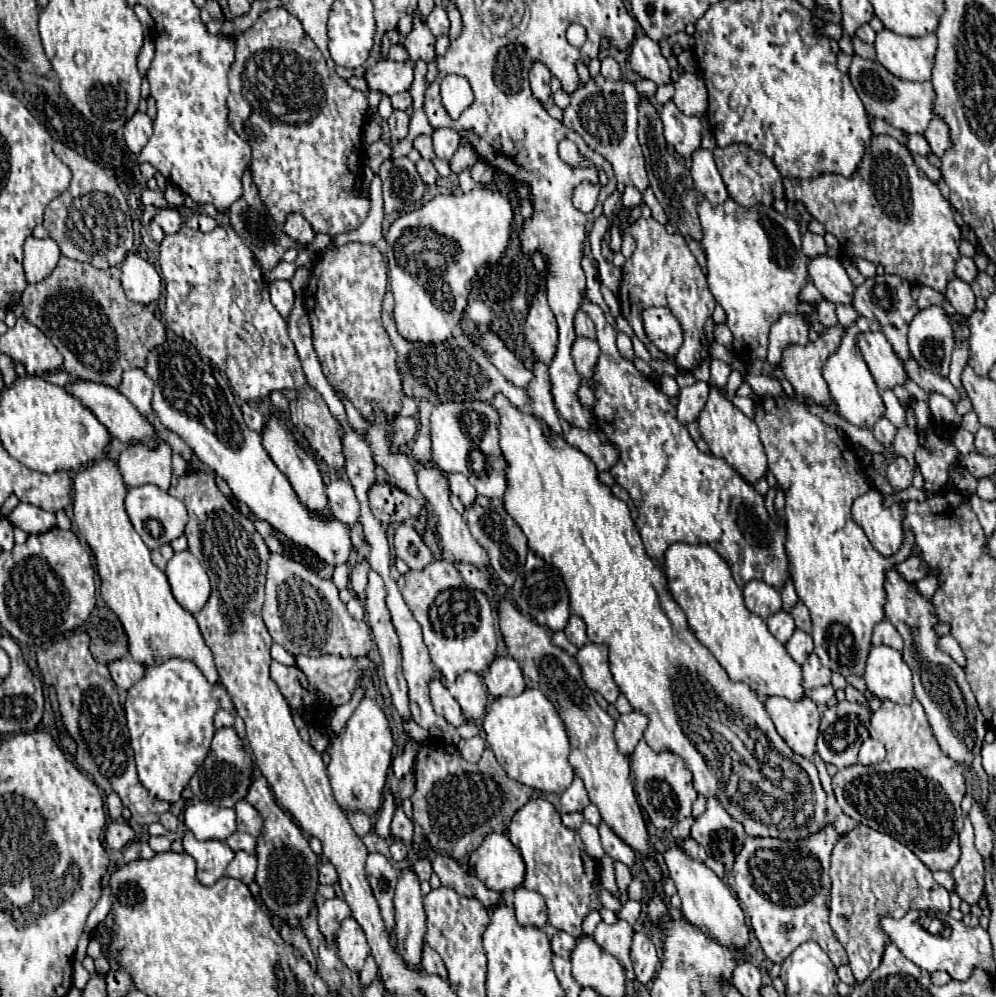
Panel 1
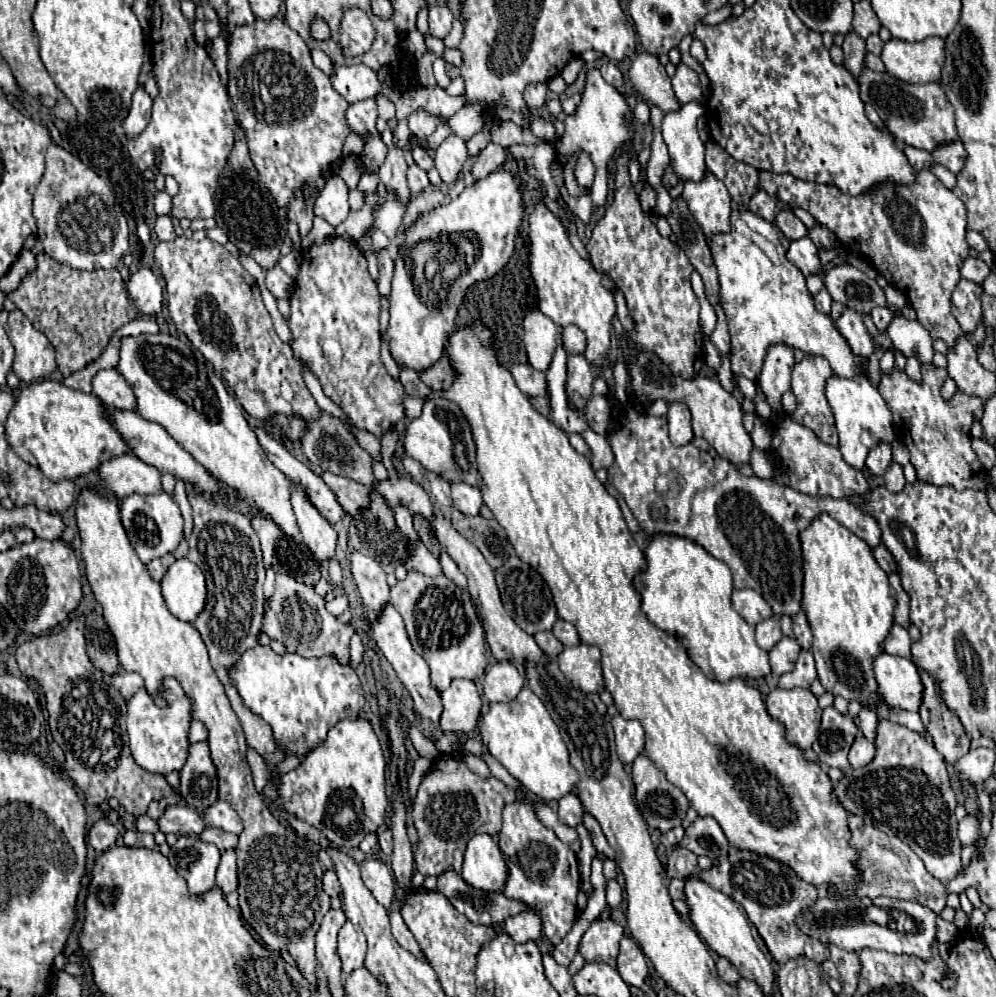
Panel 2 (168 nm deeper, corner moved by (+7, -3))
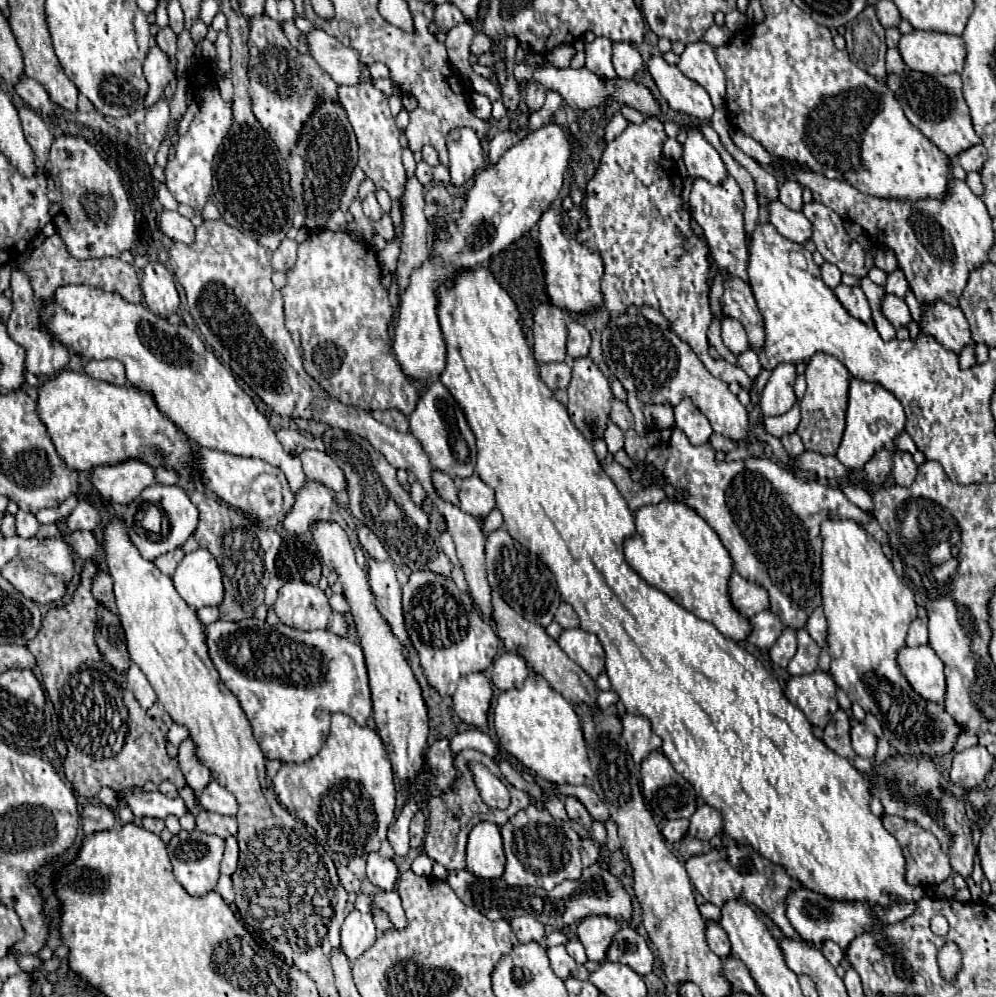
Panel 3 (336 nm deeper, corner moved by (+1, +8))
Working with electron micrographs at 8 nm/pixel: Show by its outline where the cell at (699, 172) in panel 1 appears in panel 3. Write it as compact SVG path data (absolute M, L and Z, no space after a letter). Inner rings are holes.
M727 177L721 185L711 185L705 179L695 179L691 197L689 197L689 207L691 207L691 215L703 229L703 235L711 249L711 257L717 265L717 273L715 273L715 279L711 283L711 293L709 293L709 307L711 307L713 317L717 321L721 321L723 319L721 293L725 289L725 281L729 277L741 277L745 283L749 281L747 273L745 273L749 255L747 255L747 237L745 237L745 229L743 229L743 209L745 209L743 193L733 177Z

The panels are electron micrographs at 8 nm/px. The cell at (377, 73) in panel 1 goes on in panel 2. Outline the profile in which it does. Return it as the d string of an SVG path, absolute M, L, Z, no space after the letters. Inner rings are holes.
M365 64L355 66L335 66L335 76L331 78L333 88L347 100L359 102L365 98L375 98L381 90L381 80L375 70Z

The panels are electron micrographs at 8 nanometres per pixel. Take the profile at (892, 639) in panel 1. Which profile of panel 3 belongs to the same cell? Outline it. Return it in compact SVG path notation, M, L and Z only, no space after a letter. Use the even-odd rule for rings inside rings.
M915 619L909 627L909 635L907 635L907 645L909 647L919 647L919 645L927 645L927 625L921 619Z

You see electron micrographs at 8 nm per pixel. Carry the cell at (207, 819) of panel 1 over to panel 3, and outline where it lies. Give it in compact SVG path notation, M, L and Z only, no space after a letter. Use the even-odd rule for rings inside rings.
M139 789L139 791L133 791L131 795L127 795L125 799L137 821L141 821L141 817L157 817L157 819L165 819L167 815L183 817L187 813L187 807L181 797L169 799L159 791L147 793L147 791Z

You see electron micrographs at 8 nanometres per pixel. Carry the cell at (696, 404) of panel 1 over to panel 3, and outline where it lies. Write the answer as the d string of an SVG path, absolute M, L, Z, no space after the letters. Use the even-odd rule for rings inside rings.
M683 399L675 407L675 427L681 429L693 445L703 445L713 435L707 417L689 399Z

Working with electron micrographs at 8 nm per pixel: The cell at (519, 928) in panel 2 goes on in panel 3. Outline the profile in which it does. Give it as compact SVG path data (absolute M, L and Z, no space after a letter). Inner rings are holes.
M521 915L521 917L511 919L511 927L513 927L513 933L515 933L519 943L529 943L529 941L539 943L545 937L543 925L529 915Z

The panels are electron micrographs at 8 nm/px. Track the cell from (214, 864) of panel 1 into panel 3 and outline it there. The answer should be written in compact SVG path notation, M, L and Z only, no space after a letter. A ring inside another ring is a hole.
M181 831L167 843L169 859L173 863L173 873L185 891L193 897L203 897L215 889L219 879L219 863L223 859L225 841L217 835L205 835L201 831Z

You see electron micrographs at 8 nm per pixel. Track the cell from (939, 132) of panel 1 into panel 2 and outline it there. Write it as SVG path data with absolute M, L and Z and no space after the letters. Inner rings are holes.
M959 140L951 142L951 144L939 144L939 148L935 148L935 152L931 152L931 156L935 158L935 162L943 164L945 168L949 168L953 174L957 174L963 168L965 162L965 148Z

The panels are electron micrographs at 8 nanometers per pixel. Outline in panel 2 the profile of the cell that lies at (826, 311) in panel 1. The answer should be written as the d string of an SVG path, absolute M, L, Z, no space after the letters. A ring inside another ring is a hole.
M823 288L817 296L815 296L815 308L819 310L819 312L823 312L823 314L829 314L831 312L831 296L829 296L829 292Z

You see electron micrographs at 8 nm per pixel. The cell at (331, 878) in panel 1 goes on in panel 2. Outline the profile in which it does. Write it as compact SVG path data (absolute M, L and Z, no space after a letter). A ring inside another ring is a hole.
M333 870L325 872L325 876L323 876L323 890L329 896L339 896L339 880L337 880L337 874Z

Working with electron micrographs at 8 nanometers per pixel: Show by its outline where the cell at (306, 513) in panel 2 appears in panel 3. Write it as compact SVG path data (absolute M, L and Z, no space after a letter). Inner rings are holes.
M325 521L315 523L311 533L313 533L315 545L321 553L323 563L337 573L339 583L343 585L343 595L353 615L353 625L359 635L359 645L365 653L377 733L381 735L387 747L389 759L393 763L393 771L397 773L401 785L407 785L407 781L411 781L411 777L415 777L417 771L421 769L423 751L427 747L427 735L429 735L429 717L427 717L425 699L421 695L421 687L407 663L401 641L393 637L389 623L385 621L385 617L381 617L375 605L375 597L367 581L367 573L365 569L357 565L347 533L337 523L325 523Z

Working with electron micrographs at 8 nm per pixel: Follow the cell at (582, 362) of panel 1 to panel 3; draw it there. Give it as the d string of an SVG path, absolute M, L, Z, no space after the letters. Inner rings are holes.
M581 357L573 361L573 377L569 383L569 403L567 403L567 411L569 417L573 421L573 425L583 433L583 437L587 441L595 441L601 439L609 421L609 401L613 399L609 381L605 379L605 375L593 365L593 361L589 357Z

